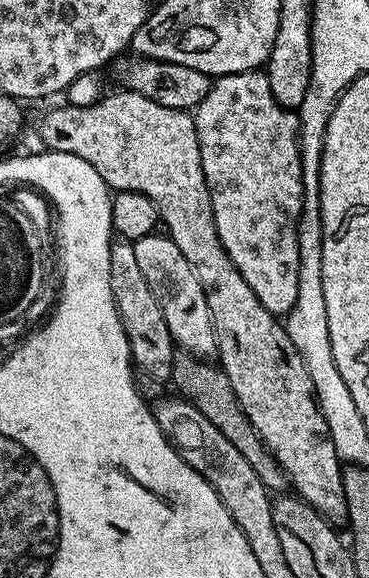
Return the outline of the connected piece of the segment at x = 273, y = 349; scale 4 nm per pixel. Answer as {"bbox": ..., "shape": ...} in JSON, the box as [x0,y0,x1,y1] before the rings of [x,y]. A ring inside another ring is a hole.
{"bbox":[38,92,347,527],"shape":[[[115,92],[102,96],[92,106],[62,103],[57,109],[50,110],[38,123],[46,150],[78,155],[78,159],[86,159],[86,163],[90,163],[90,167],[94,167],[94,171],[102,175],[109,190],[141,193],[146,195],[146,199],[150,199],[150,203],[154,203],[157,218],[165,225],[163,228],[167,236],[178,243],[178,251],[186,255],[186,263],[190,263],[198,283],[208,295],[208,306],[216,332],[218,364],[230,379],[230,387],[234,387],[234,395],[238,395],[238,403],[246,411],[246,419],[250,419],[254,431],[258,431],[270,455],[274,455],[274,459],[288,474],[288,483],[295,496],[303,499],[307,505],[312,505],[314,511],[321,513],[333,527],[347,526],[346,495],[342,491],[342,462],[338,451],[334,451],[326,419],[322,419],[310,371],[306,371],[306,363],[302,363],[302,355],[298,355],[294,343],[290,343],[290,335],[284,330],[283,324],[274,314],[266,311],[262,303],[258,303],[258,295],[250,291],[246,279],[242,279],[238,267],[234,267],[230,255],[226,255],[222,239],[218,239],[210,191],[206,187],[202,171],[195,116],[182,109],[162,107],[162,103],[146,99],[146,95]]]}

